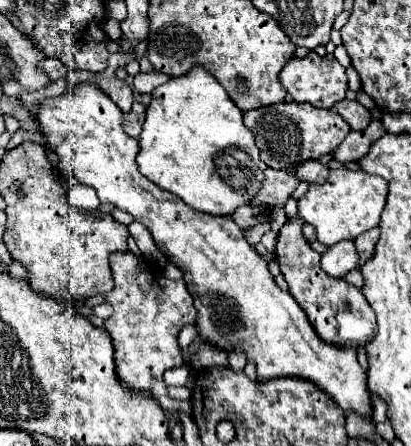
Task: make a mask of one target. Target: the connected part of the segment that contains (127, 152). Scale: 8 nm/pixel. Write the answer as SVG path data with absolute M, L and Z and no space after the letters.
M71 83L69 89L55 99L43 99L39 109L35 111L35 119L41 127L41 133L47 137L47 143L58 157L56 169L64 179L75 177L77 183L89 185L97 191L101 203L111 203L115 209L127 211L133 215L135 221L143 223L159 251L185 273L185 283L195 297L197 307L197 329L199 339L209 341L211 345L223 347L227 351L245 351L247 359L257 365L257 379L269 381L275 377L303 377L333 395L343 411L357 411L365 417L371 417L371 395L367 391L367 375L357 361L357 351L353 347L335 347L321 341L311 327L305 311L297 305L297 301L277 287L273 281L267 263L257 255L257 251L245 241L241 227L231 217L217 217L207 215L201 211L191 209L173 193L159 189L147 177L139 173L135 163L139 145L137 139L125 135L121 121L123 111L99 89L97 83Z

